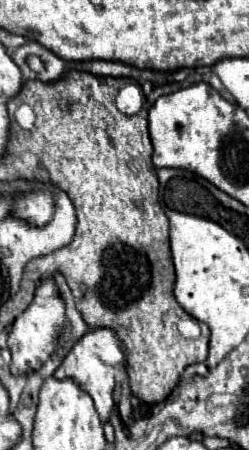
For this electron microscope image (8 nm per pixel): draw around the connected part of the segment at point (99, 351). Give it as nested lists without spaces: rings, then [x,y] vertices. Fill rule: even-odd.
[[[97,328],[93,332],[87,332],[73,348],[71,352],[65,356],[63,364],[57,368],[57,372],[53,374],[57,380],[65,380],[71,378],[83,392],[87,392],[93,402],[95,408],[101,416],[101,422],[107,422],[111,416],[111,410],[115,406],[113,402],[113,388],[115,388],[115,374],[119,368],[123,368],[125,364],[125,356],[121,350],[121,342],[117,338],[117,334],[109,328]]]

